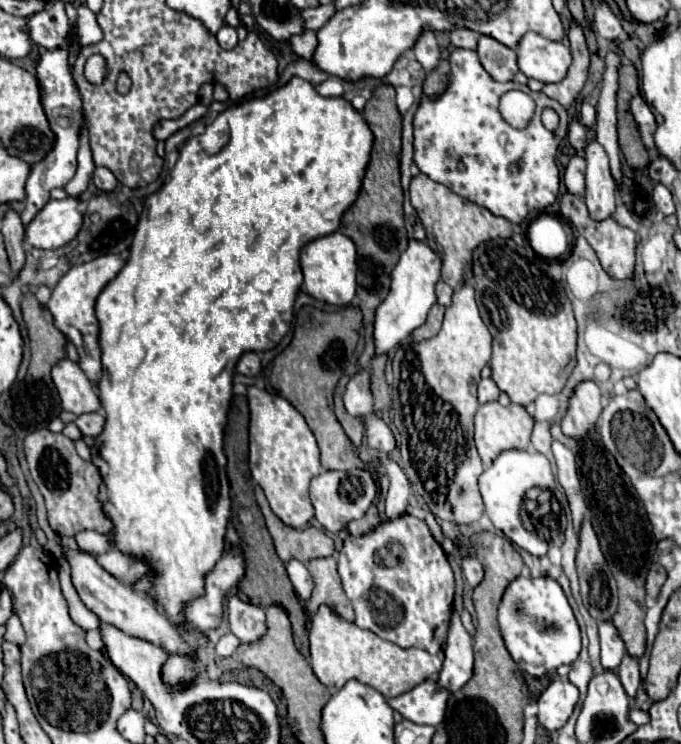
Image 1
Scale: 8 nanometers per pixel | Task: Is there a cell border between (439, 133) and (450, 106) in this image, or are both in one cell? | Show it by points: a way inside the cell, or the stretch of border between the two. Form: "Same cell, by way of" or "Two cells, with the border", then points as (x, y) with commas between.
Same cell, by way of (441, 119)

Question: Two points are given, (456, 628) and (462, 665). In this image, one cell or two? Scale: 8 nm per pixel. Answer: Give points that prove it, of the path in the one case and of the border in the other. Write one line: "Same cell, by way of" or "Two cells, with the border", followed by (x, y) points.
Same cell, by way of (465, 662)

